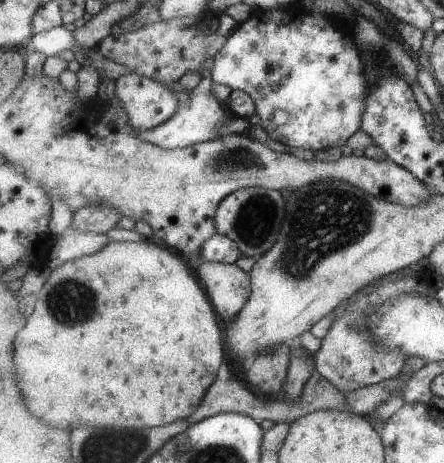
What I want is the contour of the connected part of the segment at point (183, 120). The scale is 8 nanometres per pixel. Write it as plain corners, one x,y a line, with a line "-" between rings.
212,76
201,81
199,87
193,88
193,93
188,95
187,103
180,103
179,111
167,119
166,122
159,123
158,126
151,128
145,132
138,132
139,139
143,141
151,141
157,147
163,149
177,149
194,146
196,143
206,142
218,138
217,129
219,125
223,125
229,121
229,110
211,95
210,89
213,89
214,81

